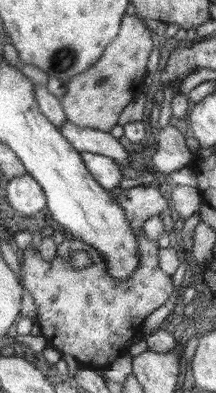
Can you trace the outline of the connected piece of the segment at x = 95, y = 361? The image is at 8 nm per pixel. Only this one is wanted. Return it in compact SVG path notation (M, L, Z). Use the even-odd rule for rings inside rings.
M141 185L123 189L115 201L123 209L138 243L139 264L130 279L109 276L101 254L89 244L69 236L59 244L57 257L51 263L44 261L39 251L27 247L22 250L23 263L19 264L23 285L31 292L35 305L39 307L35 320L41 329L41 336L47 339L47 343L53 344L63 357L73 357L82 367L93 369L105 368L123 355L127 351L125 344L141 332L144 319L159 309L174 291L171 276L159 268L157 253L160 248L157 241L149 239L144 231L144 223L153 216L161 218L165 231L173 230L172 212L167 199L159 189ZM77 251L89 255L91 266L79 270L69 265L71 254Z

